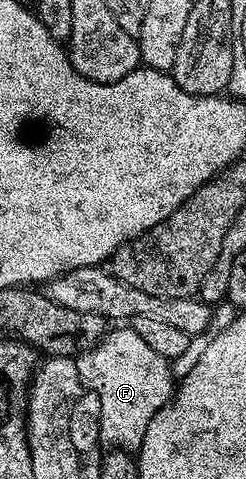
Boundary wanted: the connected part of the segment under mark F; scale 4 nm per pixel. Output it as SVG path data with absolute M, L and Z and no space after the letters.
M131 326L118 327L121 327L118 331L110 330L103 336L101 342L89 350L87 357L78 358L76 364L79 377L97 396L101 406L102 444L136 453L141 449L147 425L151 425L151 417L172 399L175 376L170 360L157 355Z

